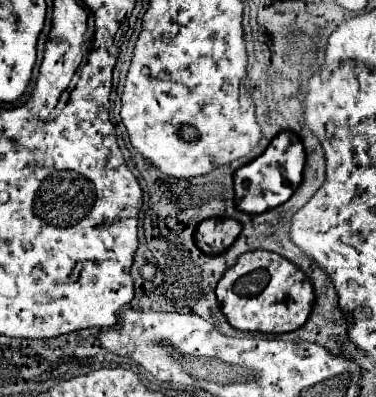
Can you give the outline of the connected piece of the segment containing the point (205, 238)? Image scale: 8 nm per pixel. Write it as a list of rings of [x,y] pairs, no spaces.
[[[205,219],[195,231],[195,245],[207,255],[221,255],[235,243],[241,223],[235,219]]]

